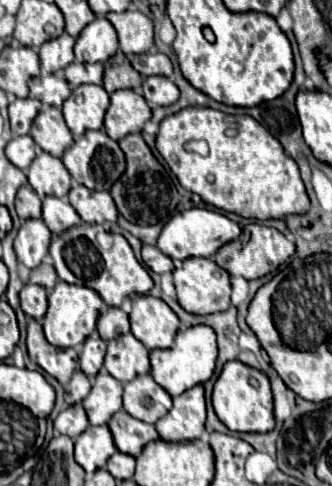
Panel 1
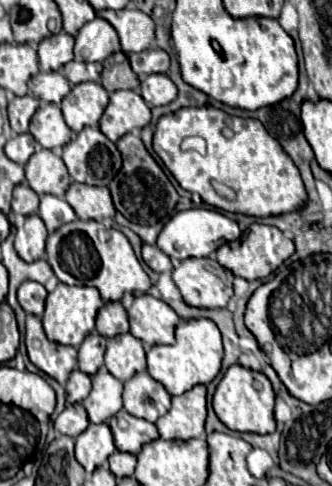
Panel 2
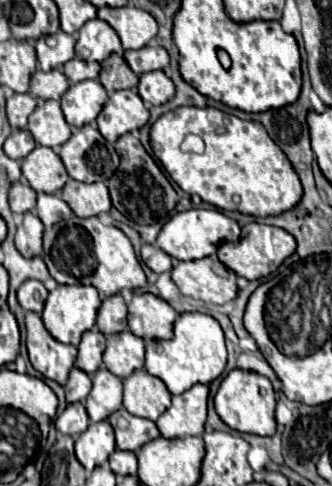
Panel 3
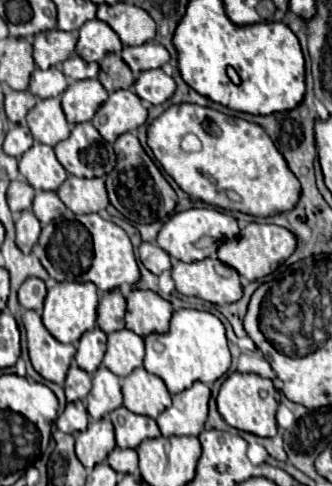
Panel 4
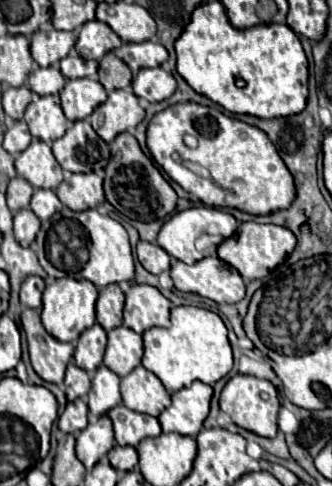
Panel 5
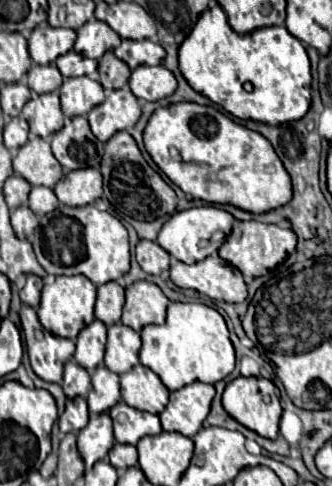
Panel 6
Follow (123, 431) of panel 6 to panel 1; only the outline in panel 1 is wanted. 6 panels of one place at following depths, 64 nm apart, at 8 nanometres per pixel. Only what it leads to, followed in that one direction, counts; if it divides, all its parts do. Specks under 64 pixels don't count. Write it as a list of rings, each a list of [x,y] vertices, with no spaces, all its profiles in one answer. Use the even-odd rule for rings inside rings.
[[[120,410],[112,416],[112,420],[108,422],[108,428],[114,436],[116,448],[124,454],[130,454],[130,456],[138,456],[148,442],[158,438],[158,432],[152,424],[132,418],[124,410]]]

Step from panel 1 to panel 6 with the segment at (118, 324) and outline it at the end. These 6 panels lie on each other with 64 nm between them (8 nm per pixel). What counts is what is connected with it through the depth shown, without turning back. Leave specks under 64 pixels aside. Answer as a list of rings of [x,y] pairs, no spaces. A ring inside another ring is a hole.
[[[106,282],[98,286],[98,300],[96,300],[96,318],[102,320],[106,326],[120,322],[124,306],[124,288],[118,282]]]

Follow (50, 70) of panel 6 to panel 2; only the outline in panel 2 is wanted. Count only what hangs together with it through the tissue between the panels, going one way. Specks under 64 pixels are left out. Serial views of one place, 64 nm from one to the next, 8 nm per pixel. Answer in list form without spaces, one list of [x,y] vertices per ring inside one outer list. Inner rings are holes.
[[[38,72],[28,82],[28,88],[34,98],[60,104],[60,100],[70,92],[70,82],[60,72]]]

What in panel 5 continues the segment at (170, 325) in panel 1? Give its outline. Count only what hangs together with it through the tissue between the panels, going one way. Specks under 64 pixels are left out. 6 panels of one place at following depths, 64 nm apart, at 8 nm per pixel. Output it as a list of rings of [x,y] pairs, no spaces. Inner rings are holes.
[[[132,284],[126,292],[124,326],[142,334],[152,326],[168,326],[170,300],[154,286]]]

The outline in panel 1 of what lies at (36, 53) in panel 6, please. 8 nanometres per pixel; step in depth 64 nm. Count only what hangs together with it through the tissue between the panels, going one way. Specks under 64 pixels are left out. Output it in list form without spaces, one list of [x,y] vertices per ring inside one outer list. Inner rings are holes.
[[[66,32],[58,38],[46,40],[38,50],[42,72],[54,74],[58,70],[64,70],[74,60],[72,48],[74,48],[74,38],[68,36]]]

